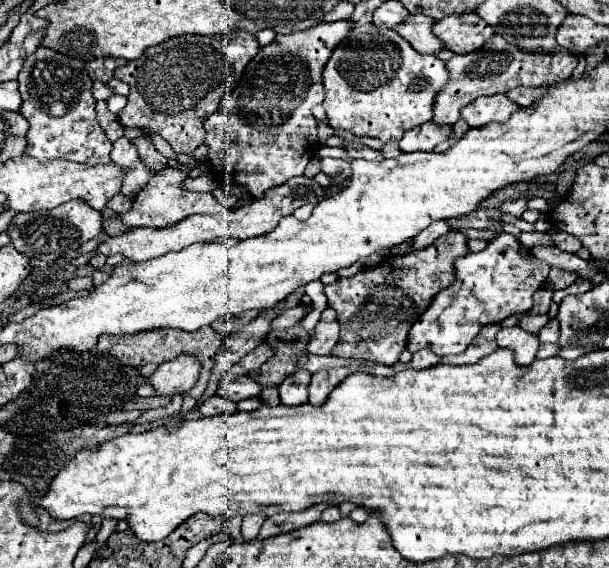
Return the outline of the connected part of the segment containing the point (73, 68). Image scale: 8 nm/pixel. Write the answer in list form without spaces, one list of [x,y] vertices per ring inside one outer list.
[[[44,46],[38,48],[36,54],[40,54],[36,60],[34,54],[28,56],[18,76],[20,94],[24,96],[20,114],[30,122],[26,156],[32,156],[40,162],[66,158],[88,166],[110,162],[112,144],[106,140],[102,128],[98,126],[94,114],[96,100],[90,92],[92,80],[84,70],[84,62]]]

